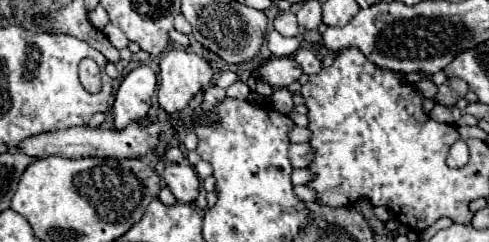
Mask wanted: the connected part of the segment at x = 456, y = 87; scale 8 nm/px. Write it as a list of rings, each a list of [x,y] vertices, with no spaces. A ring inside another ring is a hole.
[[[446,79],[444,85],[438,87],[438,93],[434,97],[436,103],[440,105],[454,105],[458,99],[464,99],[464,95],[468,93],[468,85],[460,79]]]

